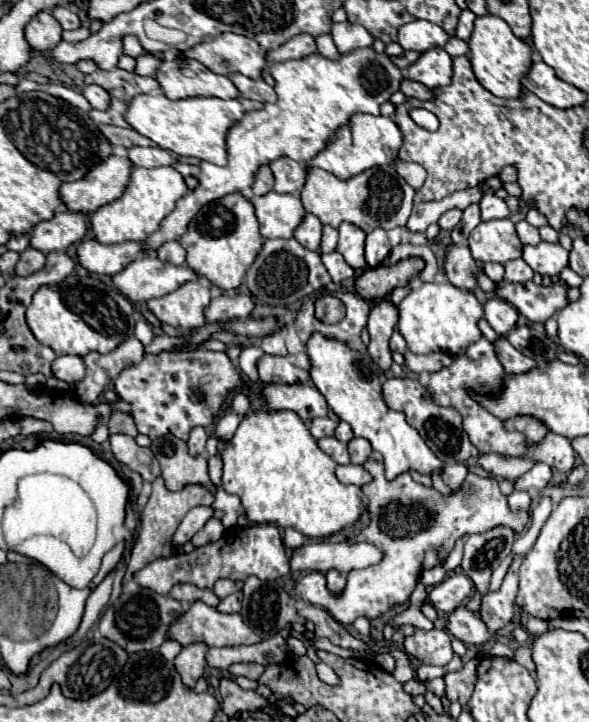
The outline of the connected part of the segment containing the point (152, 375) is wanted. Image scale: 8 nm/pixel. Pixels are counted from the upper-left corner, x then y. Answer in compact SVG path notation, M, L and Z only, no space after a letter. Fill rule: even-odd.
M207 349L145 355L141 363L125 369L125 373L121 373L121 377L113 381L113 385L119 399L131 405L131 415L137 423L139 433L147 435L149 439L175 435L181 441L189 439L193 427L213 425L231 391L249 389L227 353Z

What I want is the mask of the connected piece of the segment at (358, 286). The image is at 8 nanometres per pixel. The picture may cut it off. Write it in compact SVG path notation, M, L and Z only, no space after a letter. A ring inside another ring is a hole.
M409 257L393 267L379 265L375 269L367 269L361 277L355 279L355 291L367 301L385 299L391 295L395 287L405 287L413 277L417 277L425 267L425 261L419 257Z

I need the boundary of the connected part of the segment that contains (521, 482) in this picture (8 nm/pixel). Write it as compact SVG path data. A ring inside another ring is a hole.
M537 463L533 469L529 469L525 475L517 477L513 481L515 491L541 491L551 481L551 467L545 463Z

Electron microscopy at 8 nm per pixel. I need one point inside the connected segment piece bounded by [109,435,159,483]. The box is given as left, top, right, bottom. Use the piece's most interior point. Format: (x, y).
(126, 451)

